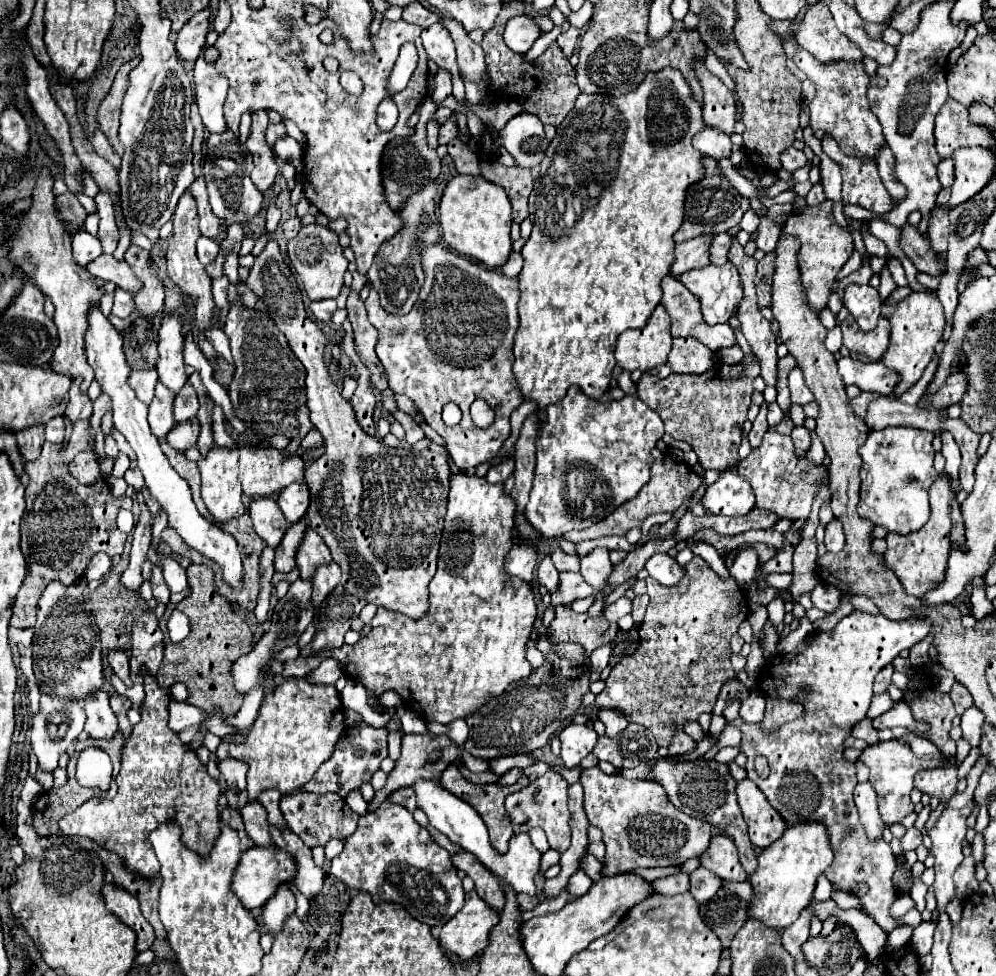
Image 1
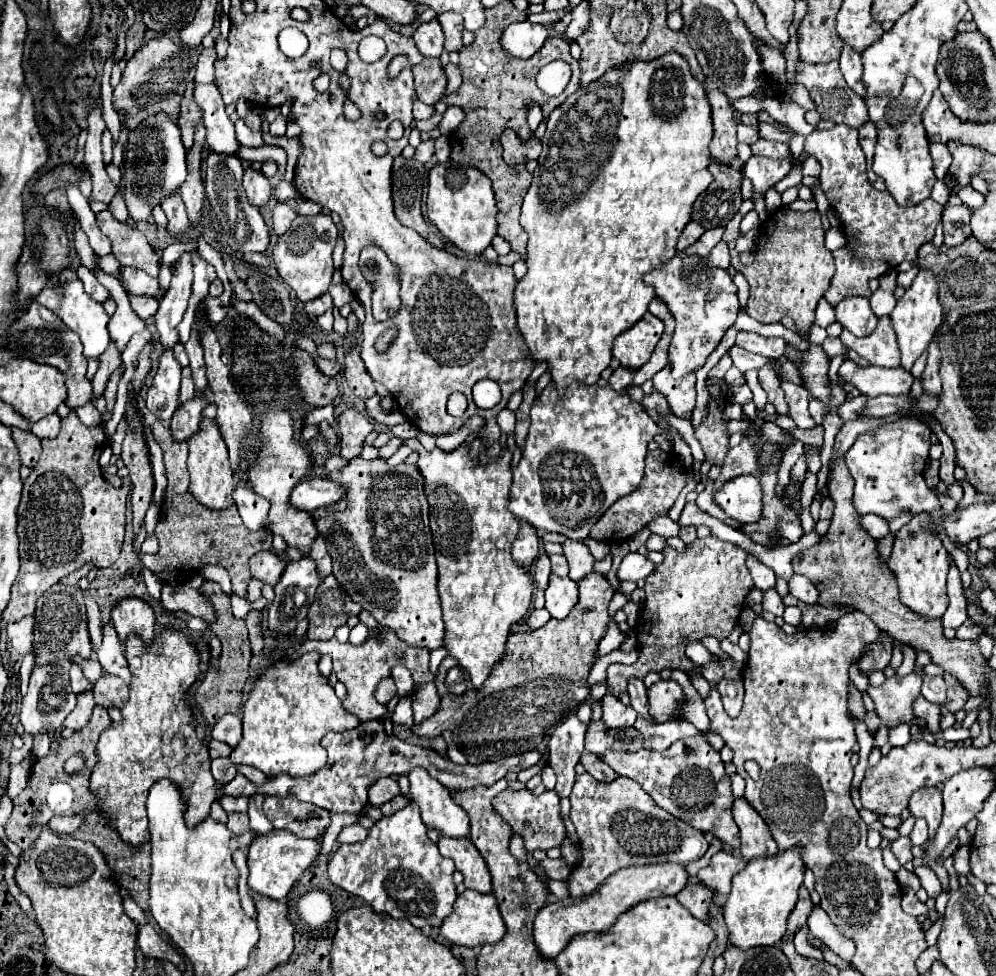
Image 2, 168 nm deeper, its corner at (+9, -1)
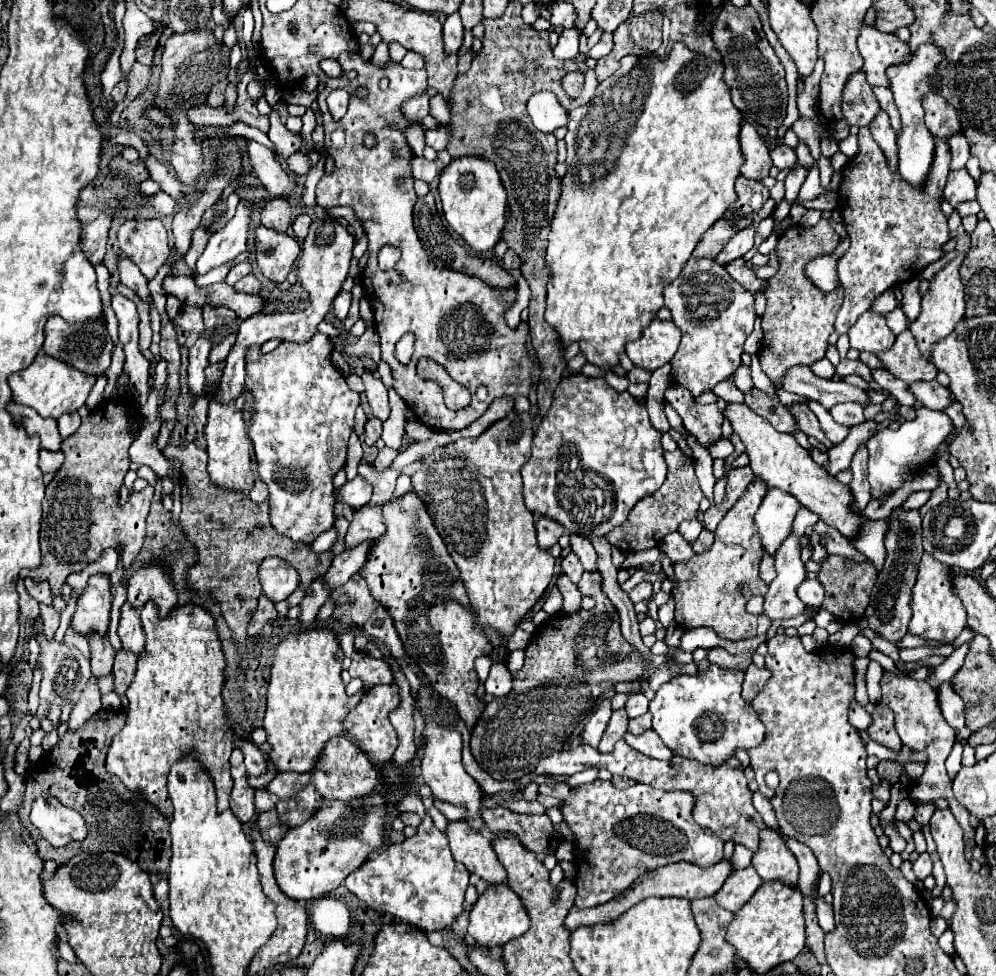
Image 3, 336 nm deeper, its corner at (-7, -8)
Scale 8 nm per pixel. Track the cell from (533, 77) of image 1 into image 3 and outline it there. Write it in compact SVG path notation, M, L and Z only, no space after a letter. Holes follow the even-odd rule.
M510 1L504 15L498 19L484 19L484 47L474 57L472 67L466 73L458 73L454 87L450 91L450 141L446 151L456 159L464 155L480 155L484 159L494 161L502 185L508 193L510 215L506 227L502 231L502 239L510 249L518 253L522 259L520 273L526 277L532 299L530 299L530 337L536 349L536 357L542 365L542 375L538 383L538 413L544 417L548 413L548 405L552 403L554 389L562 379L562 371L566 369L564 349L560 347L560 337L556 329L544 321L546 309L546 283L548 283L548 267L544 263L546 243L550 233L550 223L556 213L556 205L560 199L560 177L556 175L556 147L538 147L538 129L532 125L526 103L538 91L552 91L560 105L568 111L586 105L594 97L594 89L598 87L596 75L592 69L584 65L584 61L560 61L552 55L548 43L548 31L534 31L520 17L522 5ZM580 71L584 73L584 89L580 99L572 99L566 95L562 87L562 77Z

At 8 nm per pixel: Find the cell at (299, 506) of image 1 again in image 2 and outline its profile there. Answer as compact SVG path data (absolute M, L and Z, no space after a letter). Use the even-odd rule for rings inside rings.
M312 478L312 480L302 480L294 486L294 490L290 492L290 506L294 506L296 510L304 510L304 512L312 512L318 506L324 504L334 504L336 500L340 500L344 494L344 488L332 480L324 480L324 478Z

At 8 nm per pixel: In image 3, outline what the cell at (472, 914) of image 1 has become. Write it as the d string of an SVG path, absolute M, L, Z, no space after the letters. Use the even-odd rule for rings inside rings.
M490 885L486 893L478 897L474 903L474 909L470 911L470 925L468 925L468 935L484 947L496 947L496 945L506 945L510 939L516 939L524 935L530 927L530 917L528 911L524 909L520 897L506 885Z

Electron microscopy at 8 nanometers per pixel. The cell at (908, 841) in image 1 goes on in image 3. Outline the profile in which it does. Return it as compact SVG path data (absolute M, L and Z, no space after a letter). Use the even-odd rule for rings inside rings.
M922 853L918 857L918 861L914 863L914 873L918 879L926 879L932 873L932 859L928 853Z

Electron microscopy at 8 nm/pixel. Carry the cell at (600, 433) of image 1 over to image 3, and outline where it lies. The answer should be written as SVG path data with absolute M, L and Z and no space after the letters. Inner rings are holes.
M572 375L568 379L562 379L560 385L556 387L554 391L554 401L552 401L552 407L550 411L546 413L546 417L542 419L542 423L538 425L538 431L532 439L532 455L530 459L524 463L522 467L522 481L524 481L524 501L526 501L526 507L532 511L532 513L540 513L544 517L550 517L558 523L564 525L564 529L568 529L570 533L580 533L584 537L598 537L598 535L606 535L610 529L614 529L616 525L624 523L630 509L646 495L654 493L658 487L662 487L662 483L666 481L666 463L664 463L664 449L660 445L660 437L662 433L656 431L648 419L648 413L646 413L646 407L638 405L636 399L624 391L624 393L618 393L614 391L602 377L594 379L594 377L586 377L586 375Z

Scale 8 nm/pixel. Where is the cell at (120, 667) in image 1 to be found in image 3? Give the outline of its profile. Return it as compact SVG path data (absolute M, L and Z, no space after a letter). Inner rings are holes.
M126 601L122 605L122 615L120 615L120 625L118 625L118 635L124 647L134 649L136 653L142 651L144 647L144 629L142 629L142 621L136 609L132 609L132 605Z

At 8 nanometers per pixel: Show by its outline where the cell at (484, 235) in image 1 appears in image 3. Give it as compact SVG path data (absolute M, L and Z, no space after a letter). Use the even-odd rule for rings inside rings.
M474 155L452 159L452 163L446 165L440 173L438 193L446 221L472 249L488 251L500 241L508 217L508 203L504 187L500 183L500 175L496 173L492 161Z

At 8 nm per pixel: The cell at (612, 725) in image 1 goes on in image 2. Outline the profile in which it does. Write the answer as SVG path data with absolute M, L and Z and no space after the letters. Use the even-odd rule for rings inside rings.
M604 696L600 702L602 722L606 724L606 728L626 728L632 726L638 718L638 714L630 706L624 706L616 696Z

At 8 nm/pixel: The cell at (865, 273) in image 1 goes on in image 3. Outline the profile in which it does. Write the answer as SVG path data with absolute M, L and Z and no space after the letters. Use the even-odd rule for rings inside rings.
M910 329L902 331L896 337L896 343L888 353L880 353L880 359L886 363L886 369L896 375L898 379L906 383L916 383L916 381L932 381L938 375L938 369L928 361L920 351L914 341L914 335Z

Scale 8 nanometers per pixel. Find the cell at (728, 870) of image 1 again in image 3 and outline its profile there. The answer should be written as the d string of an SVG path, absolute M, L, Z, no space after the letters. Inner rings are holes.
M736 869L736 873L728 877L728 883L724 883L724 889L720 889L720 893L716 893L714 899L720 907L736 913L744 903L748 903L748 899L758 891L760 885L762 881L756 869Z

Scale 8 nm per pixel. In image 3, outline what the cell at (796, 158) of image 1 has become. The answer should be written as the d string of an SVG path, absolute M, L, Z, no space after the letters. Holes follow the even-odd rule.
M778 145L778 147L774 147L772 151L770 151L770 155L772 155L772 161L774 161L774 165L778 167L778 169L786 169L786 167L792 167L792 165L796 165L796 153L794 153L794 149L790 149L788 145Z

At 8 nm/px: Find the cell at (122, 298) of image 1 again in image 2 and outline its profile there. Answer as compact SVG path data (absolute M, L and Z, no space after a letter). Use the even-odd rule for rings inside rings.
M128 296L130 298L130 306L132 310L142 318L142 320L148 320L156 314L158 310L158 302L156 298L152 296Z

